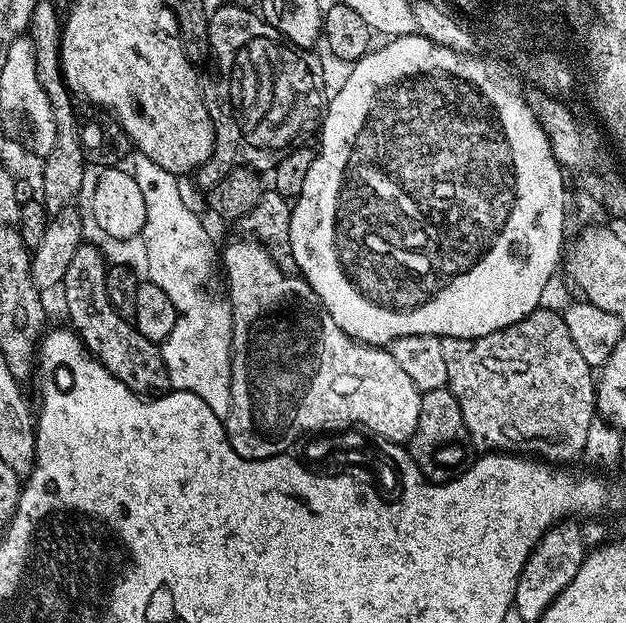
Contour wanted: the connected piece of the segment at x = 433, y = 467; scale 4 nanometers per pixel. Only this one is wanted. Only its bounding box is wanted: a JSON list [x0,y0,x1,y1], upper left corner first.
[407,387,473,484]

